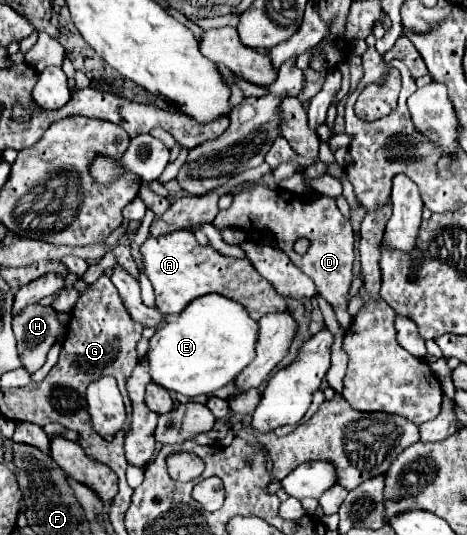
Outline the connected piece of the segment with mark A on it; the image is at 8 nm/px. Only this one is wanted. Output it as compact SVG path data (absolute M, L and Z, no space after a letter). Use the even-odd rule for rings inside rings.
M178 230L166 236L150 236L142 246L142 266L144 274L154 286L158 298L158 310L162 314L180 314L186 304L198 296L218 292L222 296L232 296L244 304L254 320L260 320L268 312L288 310L284 298L274 290L274 286L264 280L252 266L248 258L236 260L218 254L210 246L200 246L190 230Z

